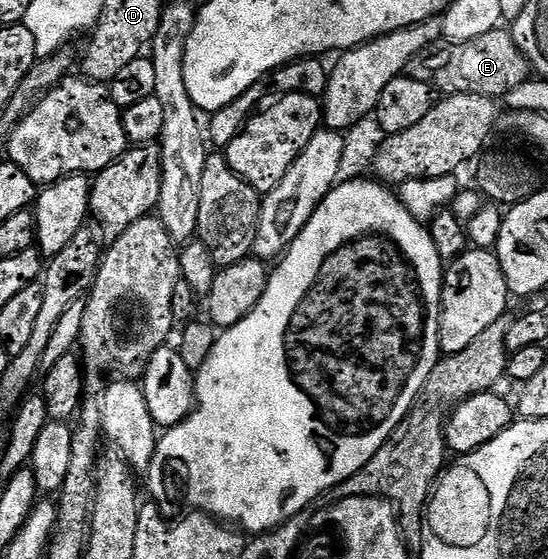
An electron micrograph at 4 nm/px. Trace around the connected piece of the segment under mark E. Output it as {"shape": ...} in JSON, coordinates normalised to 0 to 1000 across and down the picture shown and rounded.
{"shape":[[[911,48],[859,73],[796,73],[774,84],[741,114],[741,131],[766,148],[781,148],[801,168],[859,166],[903,177],[922,177],[942,156],[969,143],[967,109],[942,84],[942,70],[929,50]]]}

